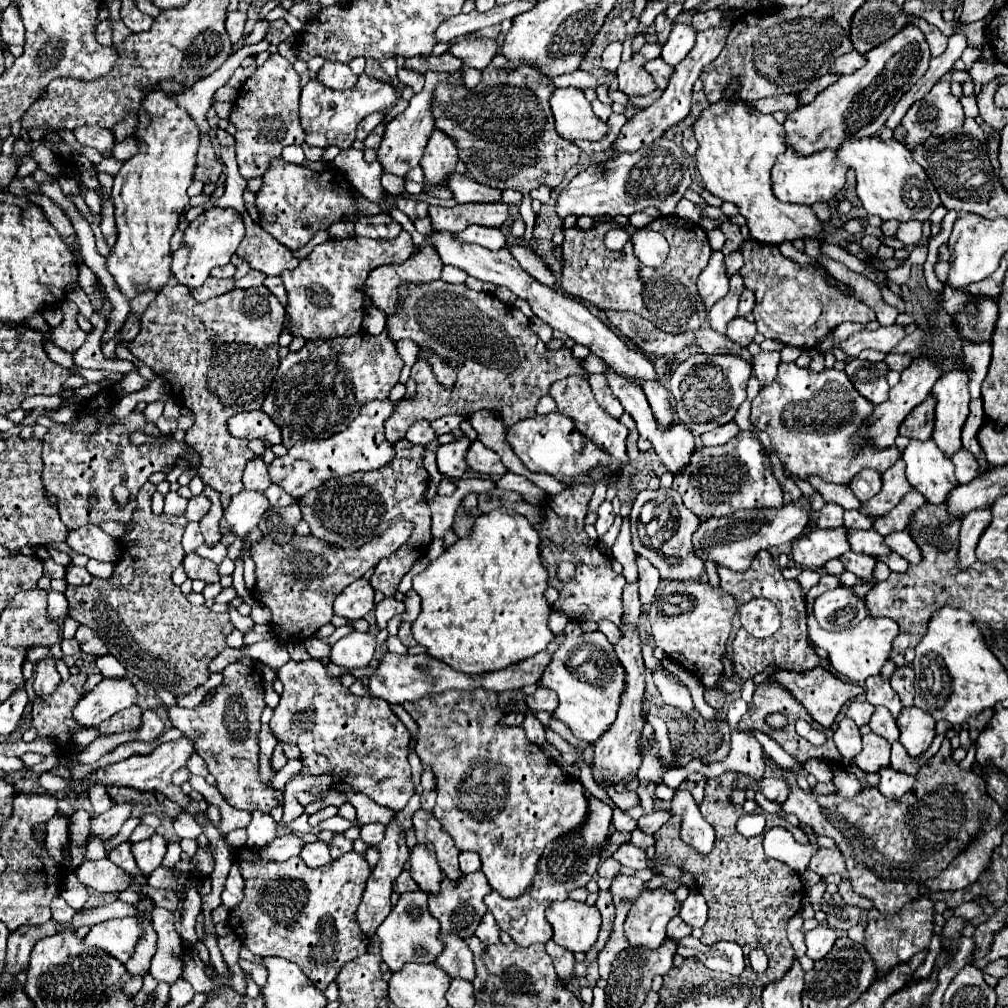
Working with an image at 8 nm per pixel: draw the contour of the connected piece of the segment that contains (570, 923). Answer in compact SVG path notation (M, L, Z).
M556 901L546 909L546 919L554 929L552 941L572 953L586 953L598 939L600 911L586 903Z

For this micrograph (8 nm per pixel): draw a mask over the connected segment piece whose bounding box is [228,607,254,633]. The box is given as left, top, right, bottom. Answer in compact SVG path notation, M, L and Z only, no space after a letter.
M228 607L228 613L230 613L230 619L232 619L232 625L236 627L236 629L240 629L242 633L246 633L246 631L250 631L252 629L252 625L254 625L254 621L250 619L250 617L242 617L234 607Z

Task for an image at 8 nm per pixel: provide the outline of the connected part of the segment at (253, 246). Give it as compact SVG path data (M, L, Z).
M248 215L246 221L246 237L242 239L236 255L242 257L252 269L262 271L264 275L280 275L286 269L296 269L300 263L292 257L292 251L272 239L260 225L256 225Z

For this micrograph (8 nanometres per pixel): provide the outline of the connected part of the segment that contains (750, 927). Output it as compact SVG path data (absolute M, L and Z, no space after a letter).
M710 777L706 781L706 793L702 803L698 805L702 817L714 827L716 841L710 853L700 853L688 843L680 839L682 819L672 815L668 823L662 825L656 837L656 865L672 863L676 867L684 867L694 873L696 885L708 903L708 921L704 925L704 943L718 941L734 941L742 945L744 955L752 949L762 949L768 955L768 965L772 965L772 973L764 977L764 983L778 981L792 967L794 949L786 937L788 921L798 913L800 903L804 899L804 885L796 871L792 871L782 861L766 857L762 849L762 835L758 837L742 837L736 831L736 821L744 815L740 805L730 801L732 785L728 781L720 781L720 777Z

